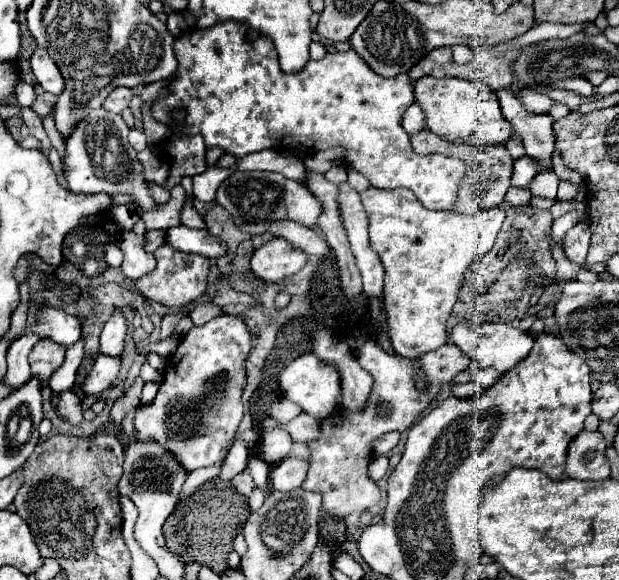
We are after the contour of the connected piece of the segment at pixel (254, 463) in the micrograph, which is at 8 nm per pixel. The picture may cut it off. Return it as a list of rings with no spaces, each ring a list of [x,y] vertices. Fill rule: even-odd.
[[[252,458],[248,462],[248,470],[250,470],[256,486],[264,492],[264,496],[268,496],[270,494],[270,490],[268,490],[268,464],[258,458]]]

